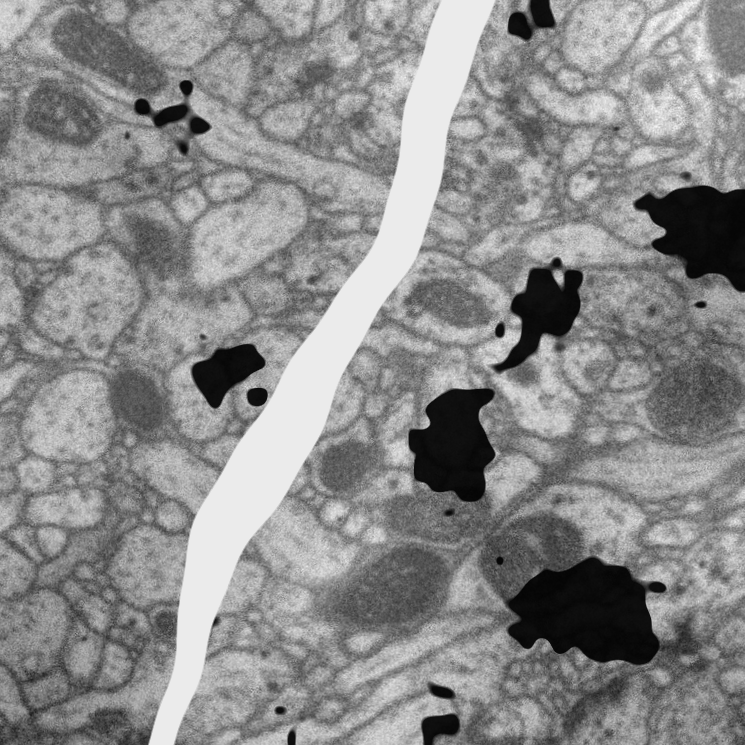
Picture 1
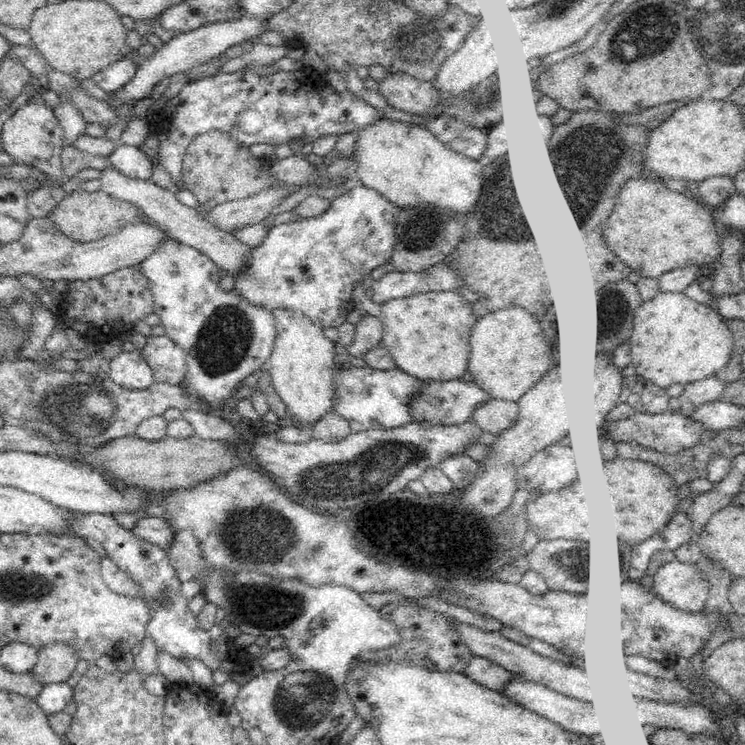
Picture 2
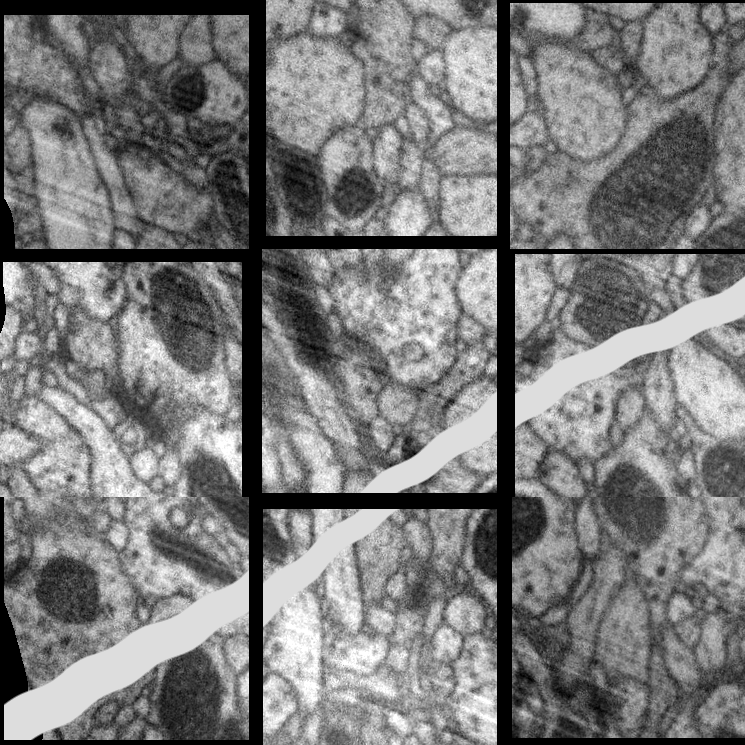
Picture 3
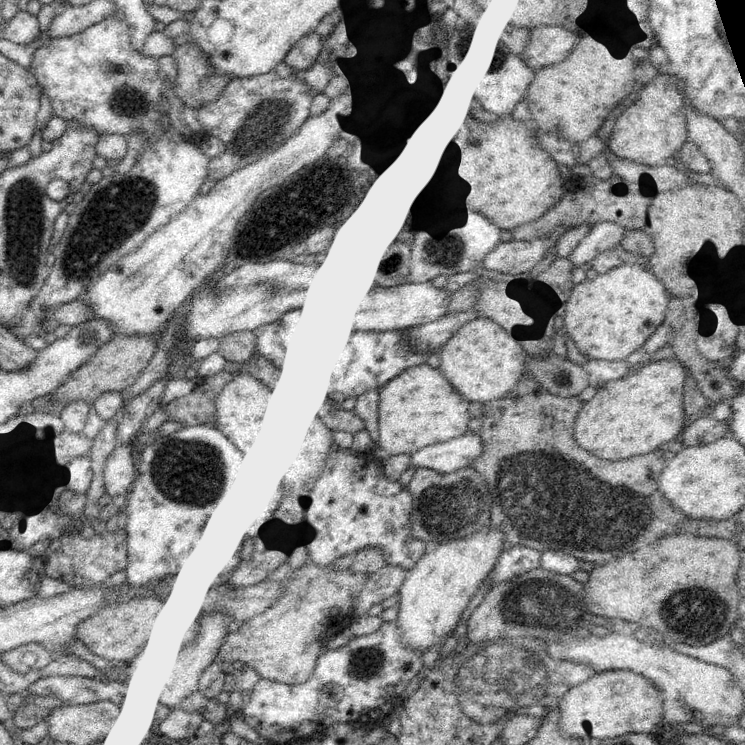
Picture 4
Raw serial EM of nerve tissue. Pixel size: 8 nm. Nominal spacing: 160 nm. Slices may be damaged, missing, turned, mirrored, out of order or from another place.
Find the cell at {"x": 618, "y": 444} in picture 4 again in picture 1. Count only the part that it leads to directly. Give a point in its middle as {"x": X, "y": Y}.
{"x": 96, "y": 297}

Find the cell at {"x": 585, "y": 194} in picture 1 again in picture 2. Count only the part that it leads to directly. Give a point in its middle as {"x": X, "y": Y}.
{"x": 131, "y": 161}

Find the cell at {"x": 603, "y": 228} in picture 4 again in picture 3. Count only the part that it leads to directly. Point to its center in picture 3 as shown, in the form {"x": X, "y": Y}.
{"x": 438, "y": 112}

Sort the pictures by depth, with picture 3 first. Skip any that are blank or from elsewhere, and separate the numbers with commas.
3, 4, 2, 1

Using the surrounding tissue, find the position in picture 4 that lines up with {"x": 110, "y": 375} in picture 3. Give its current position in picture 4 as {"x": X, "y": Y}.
{"x": 182, "y": 85}

